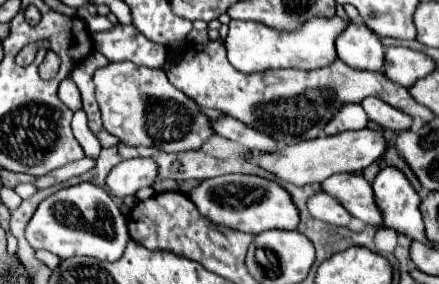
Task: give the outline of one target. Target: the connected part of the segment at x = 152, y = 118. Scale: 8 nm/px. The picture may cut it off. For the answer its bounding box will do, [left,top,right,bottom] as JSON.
[95,61,213,151]

